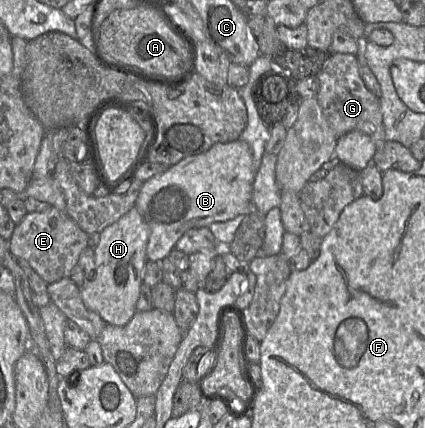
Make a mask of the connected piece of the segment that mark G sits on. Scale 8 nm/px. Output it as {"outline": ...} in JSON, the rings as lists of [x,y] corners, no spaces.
{"outline":[[[332,53],[323,69],[317,74],[319,91],[316,96],[324,116],[334,130],[337,138],[359,130],[372,138],[377,148],[385,143],[385,129],[379,98],[365,85],[357,56],[346,53]]]}

